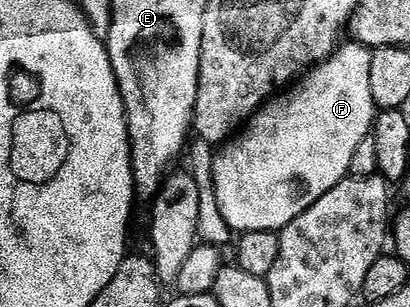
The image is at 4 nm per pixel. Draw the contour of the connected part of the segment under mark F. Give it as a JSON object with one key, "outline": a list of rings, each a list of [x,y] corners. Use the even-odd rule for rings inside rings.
{"outline":[[[355,41],[345,42],[325,63],[318,63],[299,81],[293,82],[283,93],[268,100],[246,124],[246,129],[228,140],[215,152],[214,189],[218,209],[233,232],[279,232],[294,217],[298,217],[318,197],[334,185],[349,178],[350,160],[362,137],[366,137],[376,122],[378,108],[370,93],[370,61],[372,51]]]}

